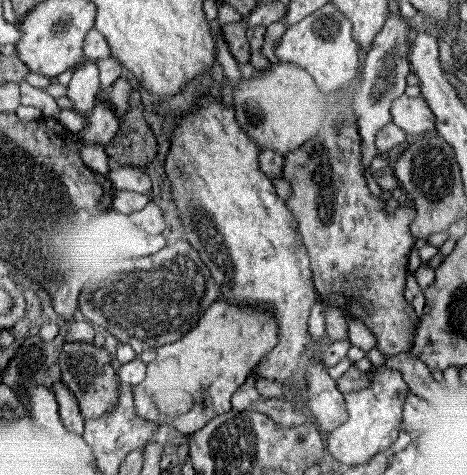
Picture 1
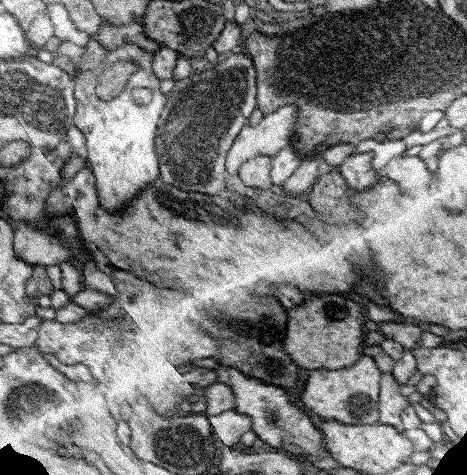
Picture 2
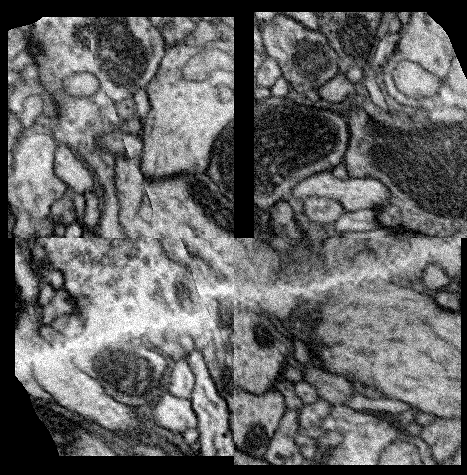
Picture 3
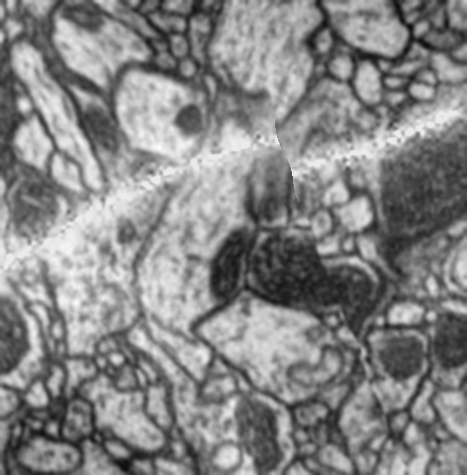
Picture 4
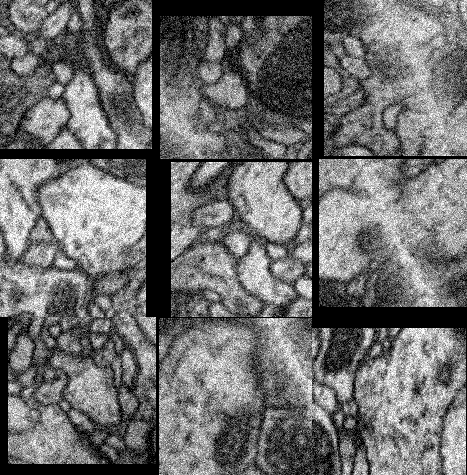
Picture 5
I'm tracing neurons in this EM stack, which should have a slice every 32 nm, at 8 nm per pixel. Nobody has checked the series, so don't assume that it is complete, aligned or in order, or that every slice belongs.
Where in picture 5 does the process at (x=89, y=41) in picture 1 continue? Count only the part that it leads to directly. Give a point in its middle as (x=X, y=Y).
(x=216, y=214)

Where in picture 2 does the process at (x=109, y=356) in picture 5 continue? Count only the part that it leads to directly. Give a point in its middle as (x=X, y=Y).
(x=38, y=284)

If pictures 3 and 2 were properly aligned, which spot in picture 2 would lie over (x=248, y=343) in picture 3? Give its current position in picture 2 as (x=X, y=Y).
(x=322, y=328)

